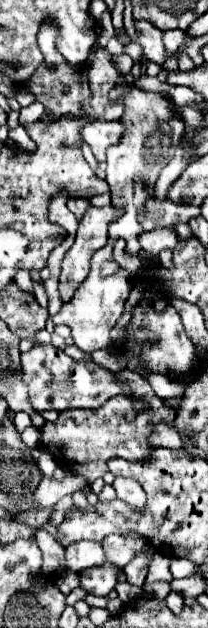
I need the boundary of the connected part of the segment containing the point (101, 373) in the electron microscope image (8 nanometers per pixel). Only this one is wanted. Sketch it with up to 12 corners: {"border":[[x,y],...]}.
{"border":[[55,346],[21,354],[33,410],[97,408],[125,382]]}

